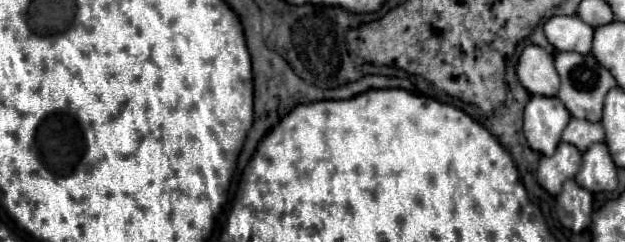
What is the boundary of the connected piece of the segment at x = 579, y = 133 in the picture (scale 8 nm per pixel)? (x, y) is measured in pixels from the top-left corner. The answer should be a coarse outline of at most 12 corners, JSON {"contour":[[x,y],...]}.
{"contour":[[573,117],[563,141],[585,151],[603,141],[603,125]]}

